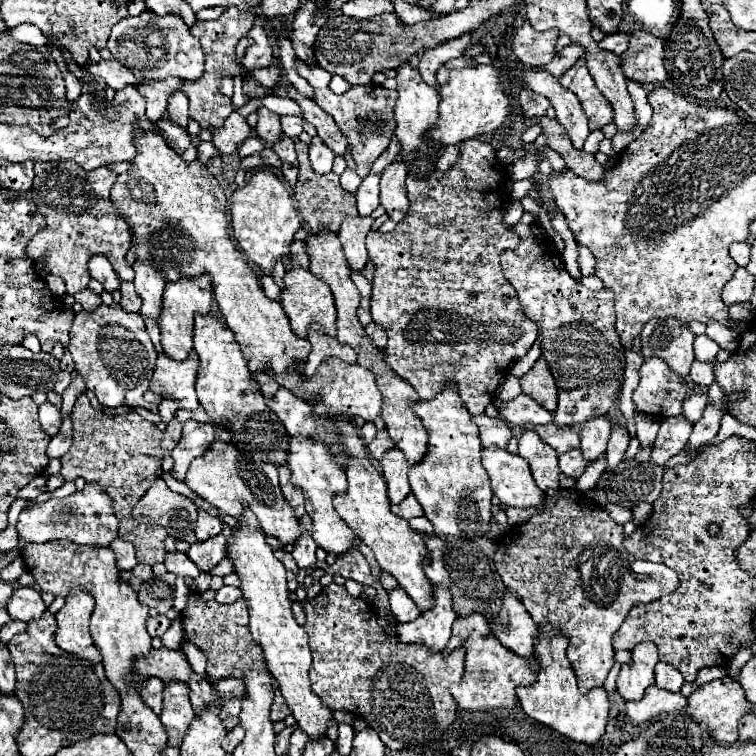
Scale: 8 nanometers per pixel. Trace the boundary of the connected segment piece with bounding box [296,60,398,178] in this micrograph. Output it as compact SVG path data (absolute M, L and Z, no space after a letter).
M302 60L296 62L296 68L298 68L298 74L302 78L306 78L310 82L310 86L314 88L316 104L336 120L340 132L348 138L348 150L358 164L358 176L364 178L370 172L370 164L388 148L388 144L396 132L394 104L398 100L398 92L370 82L366 86L350 86L350 90L344 94L334 94L328 86L330 74L326 70L322 70L318 66L310 68Z

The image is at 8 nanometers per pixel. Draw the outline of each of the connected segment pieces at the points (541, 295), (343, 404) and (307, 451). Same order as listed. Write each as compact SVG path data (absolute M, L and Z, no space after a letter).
M524 212L512 230L520 236L520 246L516 250L502 252L500 264L518 292L522 312L538 324L542 356L558 384L558 408L554 412L554 422L558 426L580 426L590 420L590 416L604 416L612 412L612 406L620 396L626 370L626 350L614 328L614 294L606 286L594 292L574 280L566 272L560 254L552 248L534 214Z
M326 360L326 362L320 364L320 368L316 370L316 374L312 378L302 378L296 370L290 368L290 372L284 374L284 376L274 374L274 380L280 386L288 388L294 396L298 396L306 402L314 402L312 410L322 420L334 420L336 414L342 414L342 416L360 416L366 422L372 422L382 412L384 400L382 400L382 394L378 392L374 376L372 376L372 372L362 368L360 364Z
M296 436L290 440L290 456L286 466L292 470L292 482L306 492L306 512L314 522L312 538L316 540L316 544L336 556L344 556L352 552L356 548L358 534L348 524L344 524L344 520L338 516L336 508L332 506L334 496L338 492L346 492L346 472L342 464L334 458L330 446L316 438Z

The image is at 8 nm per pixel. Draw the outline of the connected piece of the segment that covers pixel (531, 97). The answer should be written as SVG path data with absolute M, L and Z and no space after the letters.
M522 90L518 100L520 100L522 112L524 112L524 126L526 128L532 128L536 124L536 118L544 116L546 110L550 108L550 102L532 90Z

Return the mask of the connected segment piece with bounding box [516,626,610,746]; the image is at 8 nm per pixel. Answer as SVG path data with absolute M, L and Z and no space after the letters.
M544 626L538 632L538 642L534 646L538 658L538 680L532 686L520 686L516 690L522 710L540 724L548 724L552 730L564 734L574 742L582 742L594 746L602 736L608 724L608 708L610 702L606 698L604 688L594 688L586 696L578 692L576 674L566 658L568 640L554 628Z

